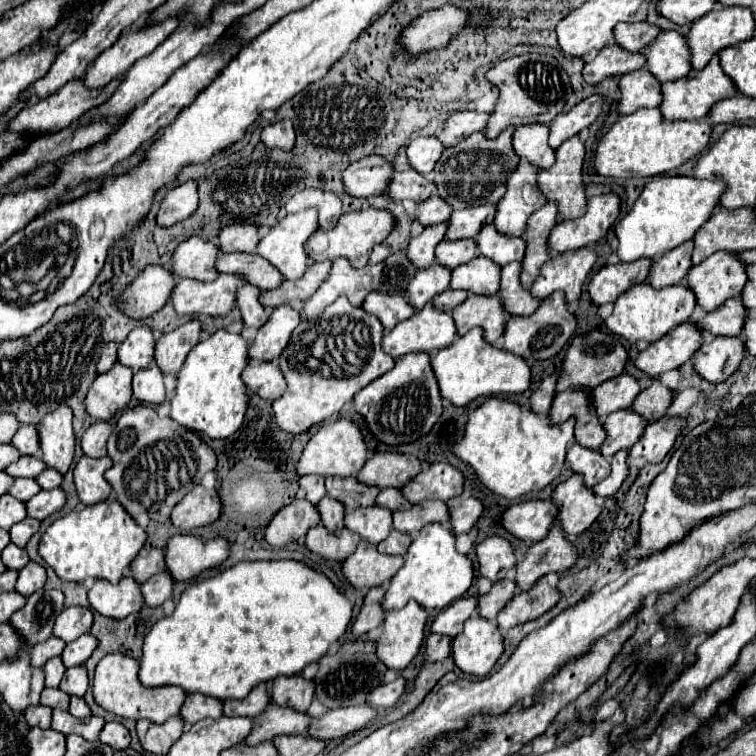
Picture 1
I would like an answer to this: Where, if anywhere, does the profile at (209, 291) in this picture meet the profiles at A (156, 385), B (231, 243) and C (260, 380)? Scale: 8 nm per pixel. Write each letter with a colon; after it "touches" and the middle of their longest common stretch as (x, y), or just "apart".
A: apart
B: apart
C: apart

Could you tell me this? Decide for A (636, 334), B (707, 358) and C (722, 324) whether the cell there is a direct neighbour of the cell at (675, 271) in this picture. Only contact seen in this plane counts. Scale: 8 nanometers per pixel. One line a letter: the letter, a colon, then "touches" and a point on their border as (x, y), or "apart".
A: touches (662, 287)
B: apart
C: apart

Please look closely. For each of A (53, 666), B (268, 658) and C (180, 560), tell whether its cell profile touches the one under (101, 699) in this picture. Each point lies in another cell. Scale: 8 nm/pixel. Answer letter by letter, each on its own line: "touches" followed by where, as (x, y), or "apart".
A: apart
B: touches (159, 686)
C: apart

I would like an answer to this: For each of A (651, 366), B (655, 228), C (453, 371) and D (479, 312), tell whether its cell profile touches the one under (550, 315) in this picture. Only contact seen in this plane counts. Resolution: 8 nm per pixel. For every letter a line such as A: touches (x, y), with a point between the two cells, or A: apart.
A: apart
B: apart
C: touches (514, 354)
D: touches (502, 331)

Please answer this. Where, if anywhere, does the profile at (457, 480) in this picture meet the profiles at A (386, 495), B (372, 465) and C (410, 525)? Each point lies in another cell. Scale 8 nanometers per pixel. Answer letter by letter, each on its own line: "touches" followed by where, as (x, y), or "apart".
A: touches (404, 497)
B: touches (410, 479)
C: touches (430, 499)

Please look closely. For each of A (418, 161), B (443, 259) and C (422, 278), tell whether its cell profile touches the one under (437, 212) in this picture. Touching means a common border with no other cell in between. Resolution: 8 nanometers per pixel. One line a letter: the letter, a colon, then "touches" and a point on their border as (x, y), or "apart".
A: apart
B: apart
C: apart

